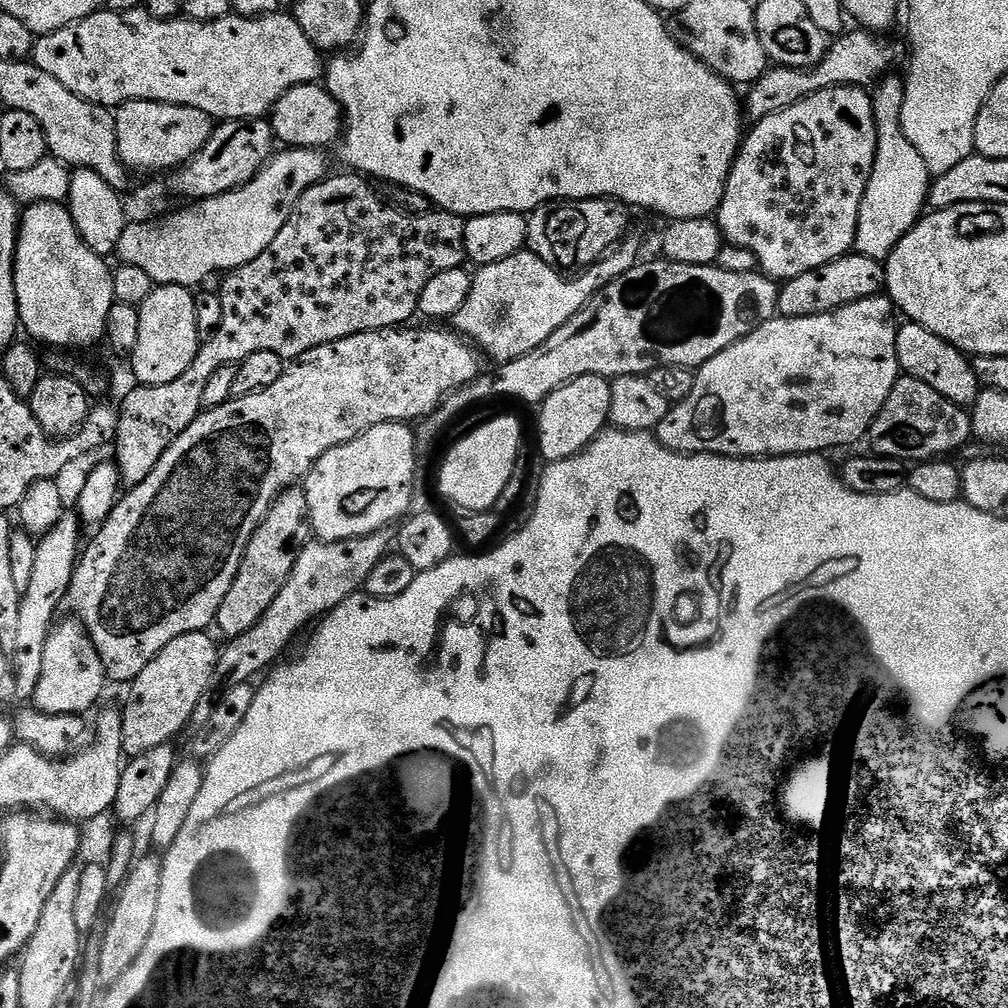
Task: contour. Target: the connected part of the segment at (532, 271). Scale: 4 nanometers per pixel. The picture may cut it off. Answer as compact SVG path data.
M625 235L615 248L571 278L565 273L556 271L555 268L546 266L546 262L542 262L542 258L538 258L531 250L521 250L510 258L502 258L502 262L477 267L472 278L470 294L466 294L466 302L462 302L462 310L458 310L455 314L455 331L475 345L487 359L489 356L490 359L496 360L497 365L509 364L511 360L530 354L530 350L545 344L550 334L554 334L554 330L558 330L563 324L570 322L570 318L574 318L581 312L596 293L636 267L641 259L640 240L632 235Z

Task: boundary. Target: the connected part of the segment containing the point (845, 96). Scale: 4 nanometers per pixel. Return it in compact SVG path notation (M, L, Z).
M827 88L810 94L802 102L798 102L778 114L770 114L766 118L755 121L751 125L750 131L743 137L740 153L736 156L736 161L733 162L728 175L724 197L720 207L714 213L725 241L734 245L735 248L750 250L750 254L754 254L756 259L757 269L777 282L793 280L798 278L798 274L806 274L806 270L818 270L818 266L826 266L840 256L849 255L856 243L858 210L862 206L862 198L866 194L866 182L870 182L875 157L876 127L874 126L872 97L864 88Z

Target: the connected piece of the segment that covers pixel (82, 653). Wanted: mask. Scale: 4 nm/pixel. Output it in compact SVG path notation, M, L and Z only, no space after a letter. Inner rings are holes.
M69 618L65 622L64 628L58 629L57 627L48 637L45 653L42 654L42 674L30 700L38 711L44 712L46 715L88 714L88 711L99 702L100 695L104 692L104 684L106 685L104 663L98 650L92 645L91 636L75 619Z

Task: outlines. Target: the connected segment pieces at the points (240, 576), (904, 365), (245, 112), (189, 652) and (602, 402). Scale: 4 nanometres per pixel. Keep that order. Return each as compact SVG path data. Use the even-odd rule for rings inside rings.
M293 486L282 492L272 504L267 518L260 524L248 543L242 565L238 566L238 574L234 578L234 586L226 594L222 606L216 615L215 627L221 628L228 638L245 634L252 626L258 623L283 584L290 578L293 562L297 553L291 544L294 543L308 526L308 499L304 489Z
M901 323L896 329L896 353L903 375L912 376L918 382L926 382L926 386L938 390L942 398L954 402L960 408L967 409L982 391L976 372L972 369L972 360L950 342L938 338L938 334L926 330L926 326Z
M97 10L91 16L80 21L79 24L71 25L67 28L59 28L57 32L51 32L48 36L41 36L35 41L31 59L37 68L40 68L50 78L58 78L66 90L70 90L76 96L81 96L83 100L89 100L91 104L101 106L119 106L128 104L132 100L157 100L163 104L181 104L190 106L205 112L209 118L216 122L226 120L259 120L267 117L272 108L283 98L296 84L310 84L319 81L322 76L321 53L302 34L302 26L298 26L295 15L285 14L283 11L270 12L266 16L241 16L239 14L229 14L217 20L193 20L191 18L177 18L174 20L156 20L149 16L147 11L137 10L135 12L110 12L107 10Z
M207 631L203 632L187 632L182 634L182 638L174 638L174 642L170 642L170 646L163 648L153 660L146 666L146 670L142 670L142 674L138 674L138 678L133 680L130 685L130 691L132 693L128 696L128 701L125 702L124 708L122 707L122 738L124 739L124 751L129 757L142 756L145 752L154 752L165 747L164 744L167 740L172 740L180 731L185 727L186 729L191 725L192 716L195 714L195 710L202 704L203 698L207 692L210 692L212 688L212 676L215 673L216 662L218 657L218 645L208 637Z
M602 376L574 378L554 390L539 405L540 452L545 461L565 460L587 448L609 423L611 383Z

